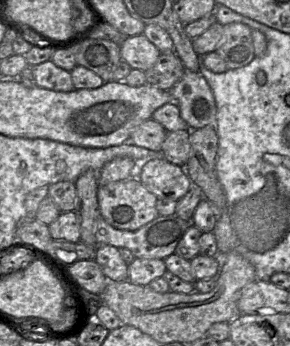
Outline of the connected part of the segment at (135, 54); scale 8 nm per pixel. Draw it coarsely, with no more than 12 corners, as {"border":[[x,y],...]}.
{"border":[[143,34],[120,45],[121,59],[147,71],[161,52]]}

